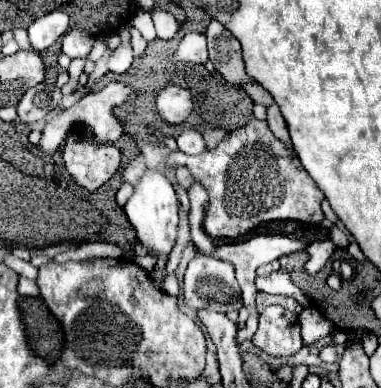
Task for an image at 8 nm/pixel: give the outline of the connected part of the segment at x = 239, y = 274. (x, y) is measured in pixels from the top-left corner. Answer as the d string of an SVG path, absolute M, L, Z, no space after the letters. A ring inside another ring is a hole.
M252 236L250 240L244 240L244 242L236 242L236 244L222 244L216 248L214 252L214 258L220 258L220 260L226 260L230 262L234 268L236 268L236 278L240 282L240 288L242 288L242 304L244 308L248 308L250 316L246 320L246 326L237 333L237 342L240 345L245 340L251 340L258 328L258 310L256 310L256 304L254 304L254 298L258 294L256 288L252 288L252 280L254 280L254 274L256 274L256 268L262 266L262 264L268 264L272 260L278 260L282 256L290 256L290 254L296 254L296 252L302 252L306 250L306 244L300 242L300 240L292 240L292 238L286 238L286 236Z

